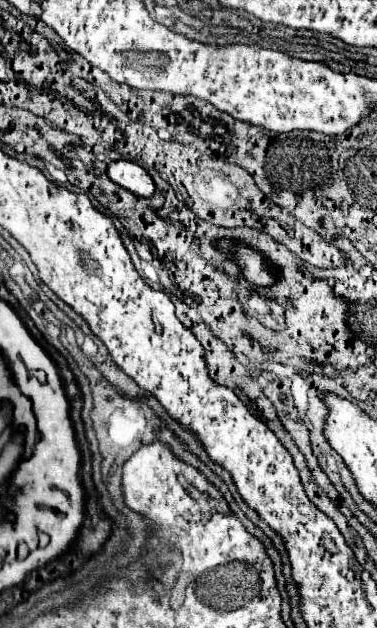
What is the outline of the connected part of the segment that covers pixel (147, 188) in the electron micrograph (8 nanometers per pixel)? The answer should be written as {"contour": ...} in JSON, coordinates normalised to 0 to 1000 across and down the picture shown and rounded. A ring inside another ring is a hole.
{"contour":[[[300,256],[284,263],[284,282],[332,298],[337,304],[369,311],[369,314],[406,314],[411,311],[411,291],[406,282],[363,260],[347,256]]]}

